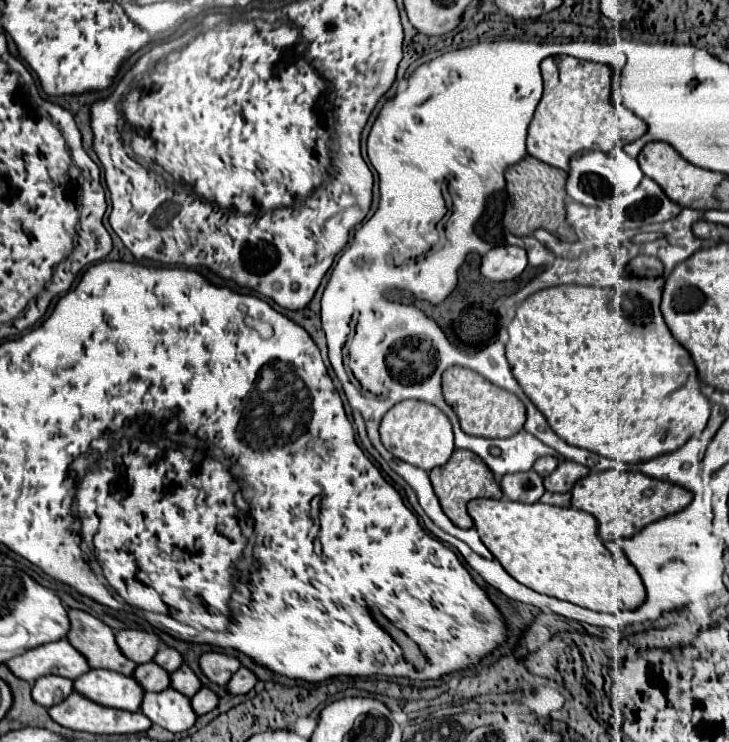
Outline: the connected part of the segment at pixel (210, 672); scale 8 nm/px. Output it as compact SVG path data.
M207 652L199 660L201 672L215 684L225 686L229 678L239 670L239 660L227 654L217 654L217 652Z

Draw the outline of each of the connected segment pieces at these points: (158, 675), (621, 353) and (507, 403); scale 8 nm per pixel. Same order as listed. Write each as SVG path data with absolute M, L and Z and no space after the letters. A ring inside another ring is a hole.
M147 662L135 668L133 678L145 692L161 692L169 688L169 674L155 662Z
M625 278L623 286L619 288L591 288L591 286L555 286L555 288L547 288L547 290L539 290L535 294L531 294L517 310L515 310L515 318L509 324L509 342L505 346L505 356L507 362L511 366L511 372L515 376L515 380L519 382L519 386L523 388L523 392L527 394L527 398L539 408L539 412L545 416L545 420L549 422L551 430L565 440L571 446L579 446L583 450L591 450L595 454L625 462L625 464L637 464L637 460L651 460L657 458L661 454L673 452L677 448L681 448L691 436L699 436L709 420L709 412L711 412L711 404L709 400L701 394L699 390L699 376L697 376L697 368L691 362L689 352L671 336L661 310L659 310L659 302L661 302L661 292L663 292L663 284L665 280L659 278Z
M461 366L447 368L443 372L443 396L445 396L445 402L459 416L461 428L467 434L481 436L481 438L509 438L517 434L525 424L523 402L511 392L499 386L493 386L487 378L483 378L473 370L467 370Z

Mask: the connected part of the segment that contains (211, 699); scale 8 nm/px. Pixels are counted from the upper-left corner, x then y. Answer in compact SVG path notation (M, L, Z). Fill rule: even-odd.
M201 688L193 698L191 698L191 708L193 712L197 712L197 716L207 714L209 710L213 710L217 706L217 696L209 690L209 688Z

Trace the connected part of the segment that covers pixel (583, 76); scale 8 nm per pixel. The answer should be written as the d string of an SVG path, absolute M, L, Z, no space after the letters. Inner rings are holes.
M551 56L541 62L543 76L543 98L533 114L533 120L527 130L527 152L537 160L557 166L561 170L569 170L569 160L579 150L601 150L611 152L615 146L625 146L637 138L641 138L647 130L647 124L637 118L633 112L615 108L611 102L611 68L597 62L587 62L571 56Z

